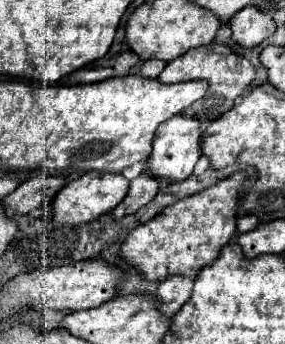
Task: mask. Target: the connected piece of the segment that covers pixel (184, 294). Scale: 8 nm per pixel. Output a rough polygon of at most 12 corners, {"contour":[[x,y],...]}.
{"contour":[[164,279],[160,311],[174,315],[192,295],[194,279]]}

